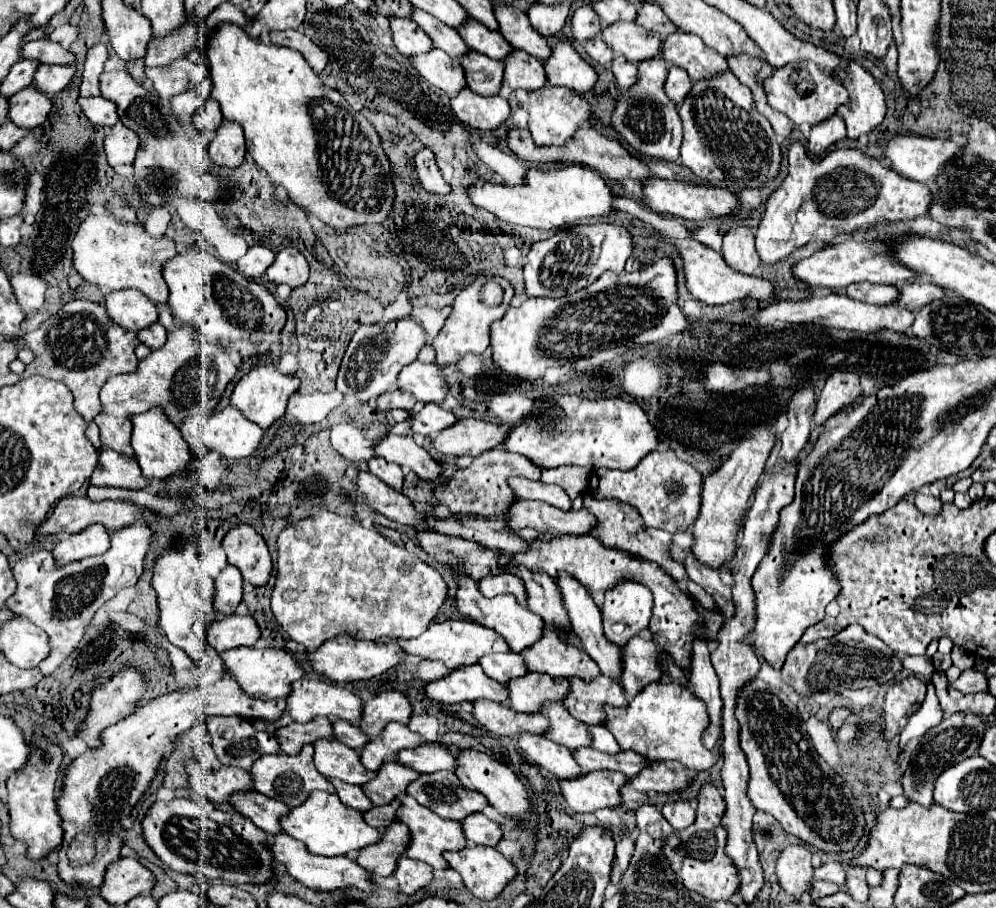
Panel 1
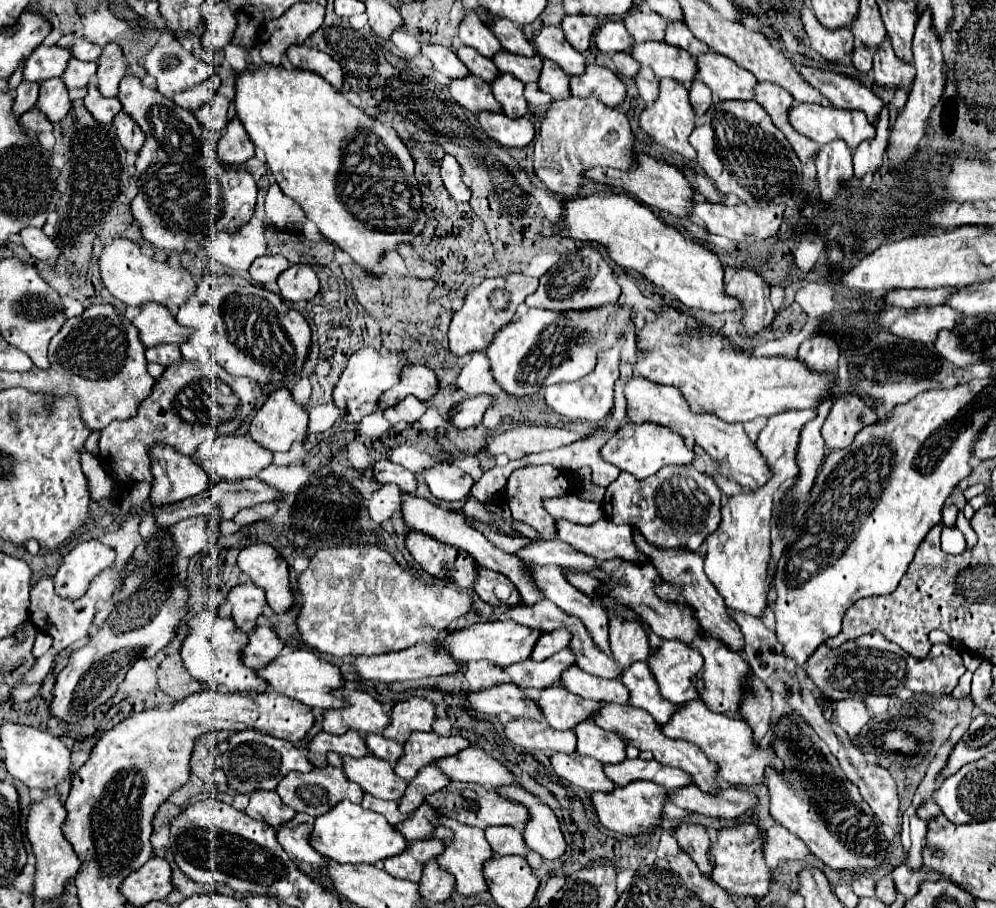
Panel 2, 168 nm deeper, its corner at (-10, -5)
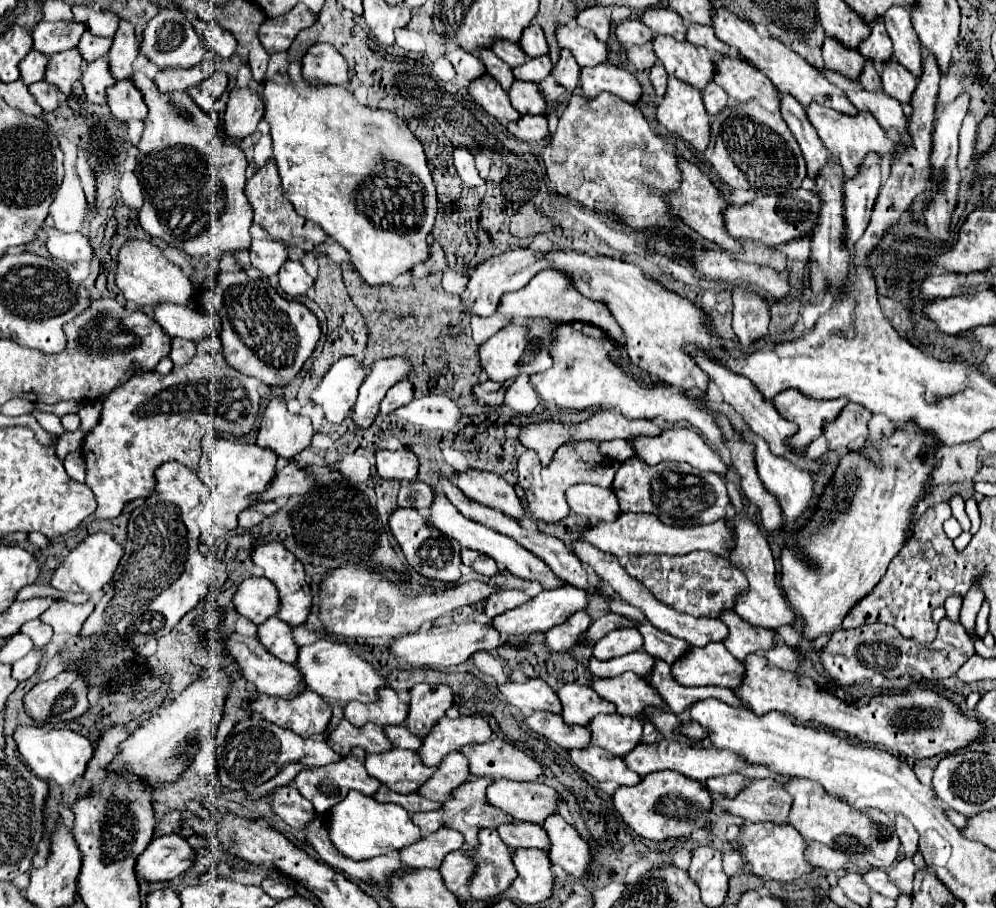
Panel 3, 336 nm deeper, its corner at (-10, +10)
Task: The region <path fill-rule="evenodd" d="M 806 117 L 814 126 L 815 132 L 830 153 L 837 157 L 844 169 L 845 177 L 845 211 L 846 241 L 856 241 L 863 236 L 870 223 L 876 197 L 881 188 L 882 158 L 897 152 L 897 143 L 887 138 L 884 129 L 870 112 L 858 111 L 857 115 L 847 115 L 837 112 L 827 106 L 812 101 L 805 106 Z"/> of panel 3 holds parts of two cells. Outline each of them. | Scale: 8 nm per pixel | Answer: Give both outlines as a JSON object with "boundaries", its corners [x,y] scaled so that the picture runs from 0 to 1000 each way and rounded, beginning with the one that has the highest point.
{"boundaries":[[[[815,111],[808,117],[809,129],[817,139],[818,145],[833,169],[833,173],[840,173],[847,186],[848,195],[852,197],[860,192],[860,184],[870,167],[881,167],[887,173],[901,167],[901,157],[891,152],[888,142],[873,123],[861,122],[860,127],[850,127],[840,123],[830,117]]],[[[870,167],[860,184],[860,192],[848,200],[849,265],[859,265],[866,260],[873,246],[880,217],[885,207],[885,184],[887,172]]]]}

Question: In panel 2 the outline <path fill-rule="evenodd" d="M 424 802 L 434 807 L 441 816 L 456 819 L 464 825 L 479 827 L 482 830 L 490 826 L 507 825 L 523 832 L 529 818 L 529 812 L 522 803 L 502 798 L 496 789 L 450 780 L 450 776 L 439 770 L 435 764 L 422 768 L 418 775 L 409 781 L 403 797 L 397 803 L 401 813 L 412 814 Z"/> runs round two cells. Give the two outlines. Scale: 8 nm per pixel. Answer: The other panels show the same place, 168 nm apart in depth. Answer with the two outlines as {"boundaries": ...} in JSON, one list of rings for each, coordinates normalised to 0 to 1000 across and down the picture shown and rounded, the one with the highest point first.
{"boundaries":[[[[437,841],[424,846],[420,854],[411,860],[405,878],[400,881],[401,892],[403,895],[414,896],[424,888],[429,877],[449,867],[452,861],[452,855],[441,848]]],[[[453,859],[449,867],[429,877],[427,883],[443,895],[443,899],[458,902],[466,909],[481,911],[484,914],[488,914],[492,910],[509,909],[525,916],[531,901],[531,894],[524,884],[504,879],[498,869],[487,868],[487,866],[477,862]]]]}

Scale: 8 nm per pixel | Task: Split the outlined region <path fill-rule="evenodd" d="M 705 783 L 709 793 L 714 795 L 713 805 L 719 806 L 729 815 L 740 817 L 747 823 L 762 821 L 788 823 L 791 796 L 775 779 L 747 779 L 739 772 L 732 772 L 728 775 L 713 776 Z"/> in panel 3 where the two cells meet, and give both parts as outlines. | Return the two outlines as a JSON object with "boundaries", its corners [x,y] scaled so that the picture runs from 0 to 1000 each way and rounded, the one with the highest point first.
{"boundaries":[[[[735,850],[731,854],[714,856],[709,859],[708,867],[717,877],[737,878],[749,865],[749,859],[750,857],[742,850]]],[[[750,858],[749,865],[743,869],[739,877],[717,877],[716,887],[722,888],[732,898],[745,901],[750,906],[765,904],[791,906],[794,877],[786,869],[786,865],[778,858]]]]}

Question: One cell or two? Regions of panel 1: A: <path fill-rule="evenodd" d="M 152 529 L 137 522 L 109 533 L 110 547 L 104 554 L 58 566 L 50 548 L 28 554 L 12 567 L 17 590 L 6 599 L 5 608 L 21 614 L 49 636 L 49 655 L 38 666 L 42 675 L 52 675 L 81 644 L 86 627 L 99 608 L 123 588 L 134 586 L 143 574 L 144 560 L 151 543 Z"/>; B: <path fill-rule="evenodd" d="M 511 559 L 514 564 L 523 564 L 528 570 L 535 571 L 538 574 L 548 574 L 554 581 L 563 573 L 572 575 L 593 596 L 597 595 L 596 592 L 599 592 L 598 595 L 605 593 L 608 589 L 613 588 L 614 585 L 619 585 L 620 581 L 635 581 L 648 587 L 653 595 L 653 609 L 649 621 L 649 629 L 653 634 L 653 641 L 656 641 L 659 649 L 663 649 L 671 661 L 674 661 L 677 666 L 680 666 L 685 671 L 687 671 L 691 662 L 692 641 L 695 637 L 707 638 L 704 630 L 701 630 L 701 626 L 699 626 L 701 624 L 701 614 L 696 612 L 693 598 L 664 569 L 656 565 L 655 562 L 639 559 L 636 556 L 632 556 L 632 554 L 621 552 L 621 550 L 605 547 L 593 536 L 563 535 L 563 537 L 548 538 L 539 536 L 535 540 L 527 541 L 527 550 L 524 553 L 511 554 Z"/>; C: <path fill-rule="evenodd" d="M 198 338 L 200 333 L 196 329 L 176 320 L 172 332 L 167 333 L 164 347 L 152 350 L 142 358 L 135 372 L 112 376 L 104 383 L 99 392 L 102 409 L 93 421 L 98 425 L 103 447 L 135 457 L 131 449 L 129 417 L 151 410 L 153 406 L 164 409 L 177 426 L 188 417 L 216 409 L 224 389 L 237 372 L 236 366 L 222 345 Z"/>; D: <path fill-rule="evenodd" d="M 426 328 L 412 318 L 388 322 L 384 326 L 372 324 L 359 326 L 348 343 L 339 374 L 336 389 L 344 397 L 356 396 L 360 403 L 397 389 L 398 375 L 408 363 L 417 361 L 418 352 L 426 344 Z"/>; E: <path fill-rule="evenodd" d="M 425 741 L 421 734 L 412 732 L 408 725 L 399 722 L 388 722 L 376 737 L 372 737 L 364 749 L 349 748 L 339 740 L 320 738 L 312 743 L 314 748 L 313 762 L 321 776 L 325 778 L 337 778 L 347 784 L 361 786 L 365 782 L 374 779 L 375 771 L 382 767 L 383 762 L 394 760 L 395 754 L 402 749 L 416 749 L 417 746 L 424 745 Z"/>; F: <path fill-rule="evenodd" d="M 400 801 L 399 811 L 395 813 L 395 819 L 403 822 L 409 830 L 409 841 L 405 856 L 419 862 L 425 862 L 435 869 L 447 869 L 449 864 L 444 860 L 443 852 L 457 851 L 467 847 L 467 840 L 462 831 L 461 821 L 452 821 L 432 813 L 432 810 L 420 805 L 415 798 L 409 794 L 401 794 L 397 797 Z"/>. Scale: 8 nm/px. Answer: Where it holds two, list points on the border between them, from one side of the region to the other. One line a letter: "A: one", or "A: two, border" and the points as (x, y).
A: one
B: one
C: one
D: one
E: two, border (358, 750), (359, 761), (374, 772)
F: one

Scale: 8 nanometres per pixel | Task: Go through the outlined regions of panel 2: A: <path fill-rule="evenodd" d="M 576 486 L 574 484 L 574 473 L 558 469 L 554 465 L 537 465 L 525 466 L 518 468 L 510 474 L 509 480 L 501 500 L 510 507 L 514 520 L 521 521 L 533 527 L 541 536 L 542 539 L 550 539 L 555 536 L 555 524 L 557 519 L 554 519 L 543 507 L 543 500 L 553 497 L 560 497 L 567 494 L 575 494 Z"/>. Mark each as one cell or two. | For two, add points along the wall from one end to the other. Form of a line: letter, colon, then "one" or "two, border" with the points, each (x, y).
A: one

